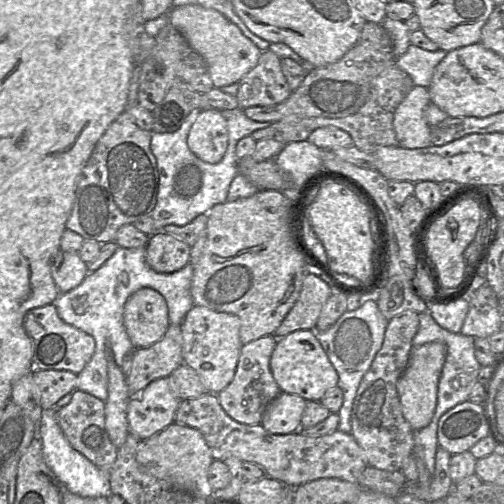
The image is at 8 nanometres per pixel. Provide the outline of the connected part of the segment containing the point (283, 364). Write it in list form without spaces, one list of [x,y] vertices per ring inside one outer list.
[[[297,330],[278,339],[271,355],[270,369],[281,392],[298,395],[306,401],[319,402],[328,390],[337,386],[339,379],[314,330]]]

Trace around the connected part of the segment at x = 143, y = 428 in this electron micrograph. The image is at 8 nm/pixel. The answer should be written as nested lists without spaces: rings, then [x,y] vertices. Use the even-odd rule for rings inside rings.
[[[168,377],[152,381],[129,400],[129,433],[138,440],[145,440],[161,432],[175,421],[179,403]]]

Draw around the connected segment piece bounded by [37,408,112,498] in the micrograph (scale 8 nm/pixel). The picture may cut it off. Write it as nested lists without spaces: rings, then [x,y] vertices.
[[[43,409],[42,417],[37,425],[38,437],[42,441],[43,457],[46,464],[64,483],[70,492],[81,497],[110,497],[109,472],[103,471],[84,455],[75,450],[64,435],[56,415],[55,409]]]

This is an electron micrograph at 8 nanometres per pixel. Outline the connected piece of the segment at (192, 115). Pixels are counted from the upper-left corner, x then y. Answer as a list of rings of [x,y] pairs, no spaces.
[[[239,107],[233,110],[221,111],[228,126],[228,147],[219,163],[210,164],[195,156],[187,145],[190,128],[200,111],[200,109],[192,110],[175,132],[152,133],[151,151],[156,158],[159,172],[157,200],[150,214],[156,232],[163,231],[163,228],[170,224],[184,226],[198,215],[208,214],[215,205],[227,201],[230,184],[239,173],[239,159],[236,156],[238,141],[272,124],[249,119],[244,114],[243,109]]]

